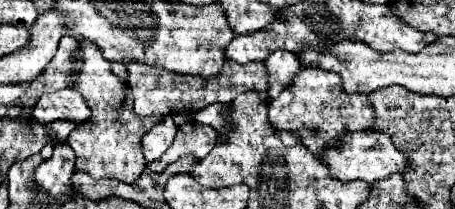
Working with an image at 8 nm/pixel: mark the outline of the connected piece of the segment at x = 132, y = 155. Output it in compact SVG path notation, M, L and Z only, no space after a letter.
M82 42L80 56L84 66L80 68L74 88L92 108L92 120L88 126L74 128L68 136L68 144L76 152L76 170L88 172L92 178L118 178L126 184L132 184L148 166L142 154L142 136L152 130L156 122L162 122L162 116L150 114L140 118L134 112L132 88L112 72L112 62L102 58L100 50L96 50L92 42Z

